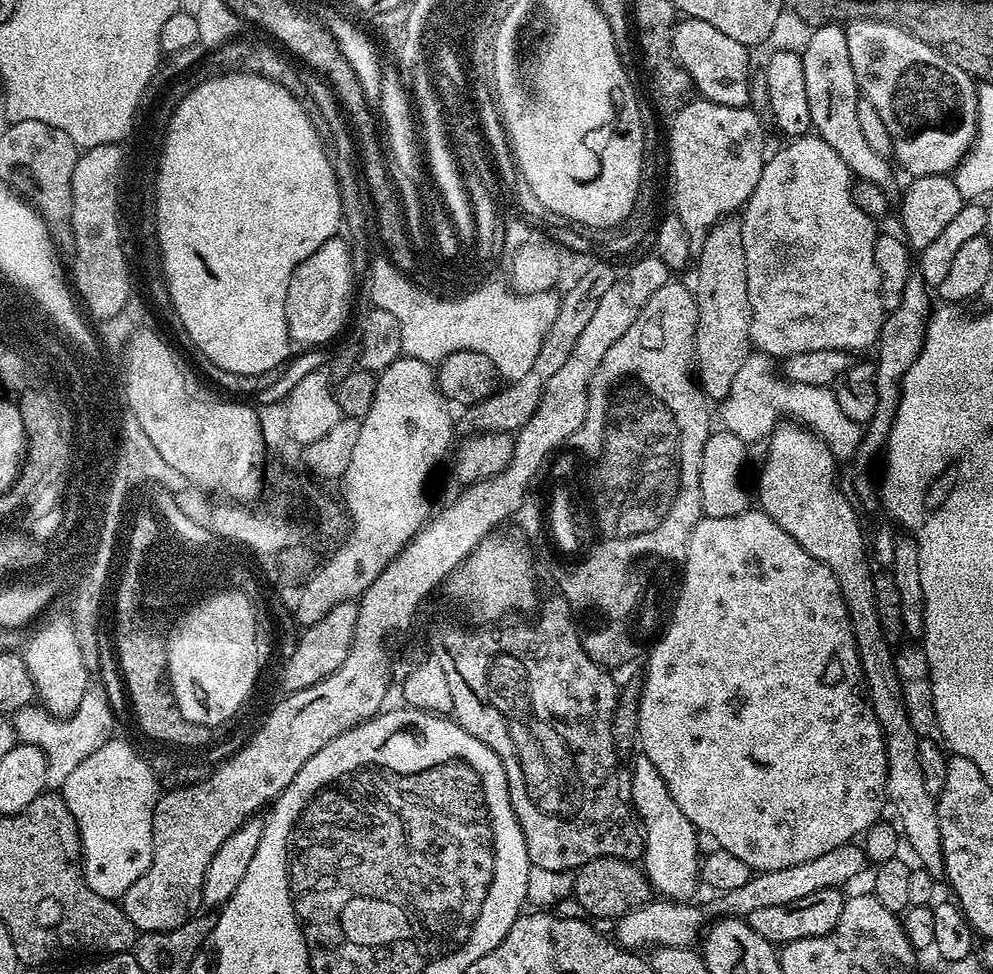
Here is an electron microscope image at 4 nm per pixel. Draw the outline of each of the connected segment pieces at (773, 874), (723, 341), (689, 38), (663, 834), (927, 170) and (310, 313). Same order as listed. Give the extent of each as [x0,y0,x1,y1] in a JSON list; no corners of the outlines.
[[716,843,866,918],[690,220,754,402],[671,18,750,108],[628,754,702,902],[844,21,977,178],[286,234,354,345]]

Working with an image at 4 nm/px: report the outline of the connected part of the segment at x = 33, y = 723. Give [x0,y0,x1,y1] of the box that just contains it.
[10,686,118,790]

